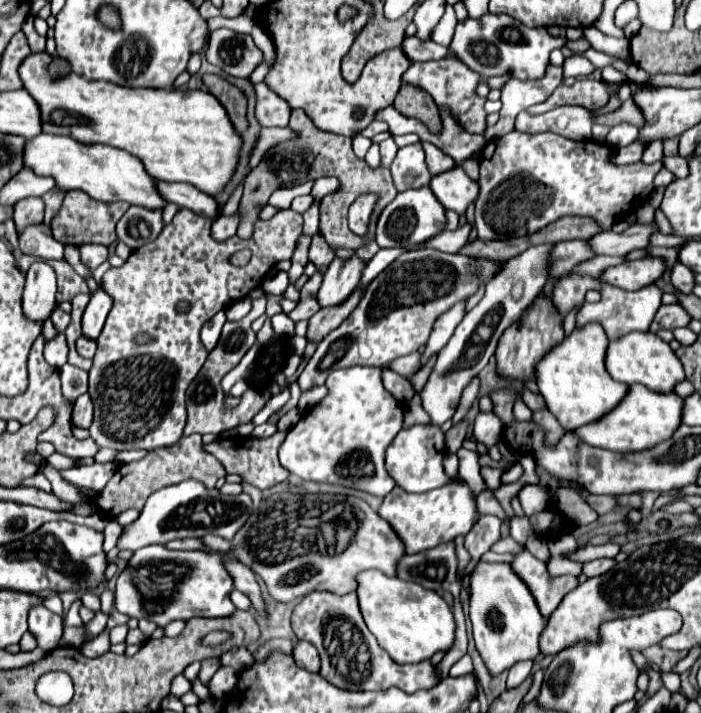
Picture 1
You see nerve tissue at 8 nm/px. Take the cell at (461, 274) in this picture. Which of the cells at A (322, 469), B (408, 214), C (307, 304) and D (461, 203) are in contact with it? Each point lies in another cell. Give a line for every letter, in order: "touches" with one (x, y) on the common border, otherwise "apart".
A: touches (352, 365)
B: touches (415, 248)
C: apart
D: apart

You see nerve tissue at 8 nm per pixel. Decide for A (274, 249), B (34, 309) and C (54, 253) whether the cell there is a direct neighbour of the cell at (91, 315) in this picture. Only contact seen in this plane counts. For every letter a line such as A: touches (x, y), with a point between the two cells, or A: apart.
A: touches (109, 310)
B: apart
C: apart

